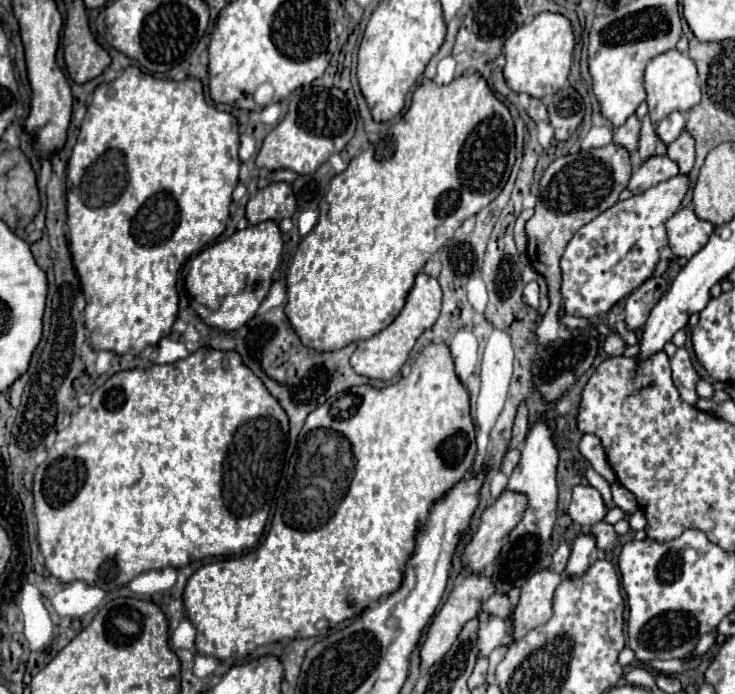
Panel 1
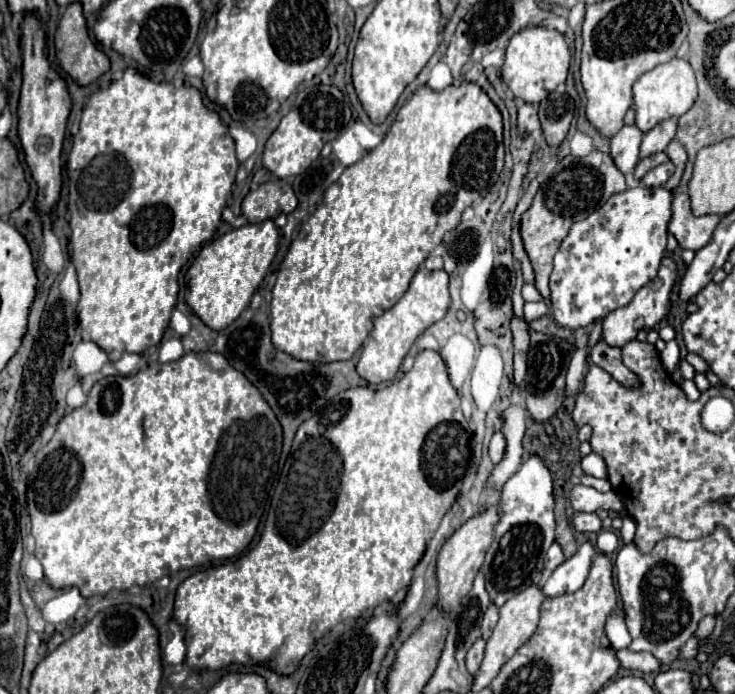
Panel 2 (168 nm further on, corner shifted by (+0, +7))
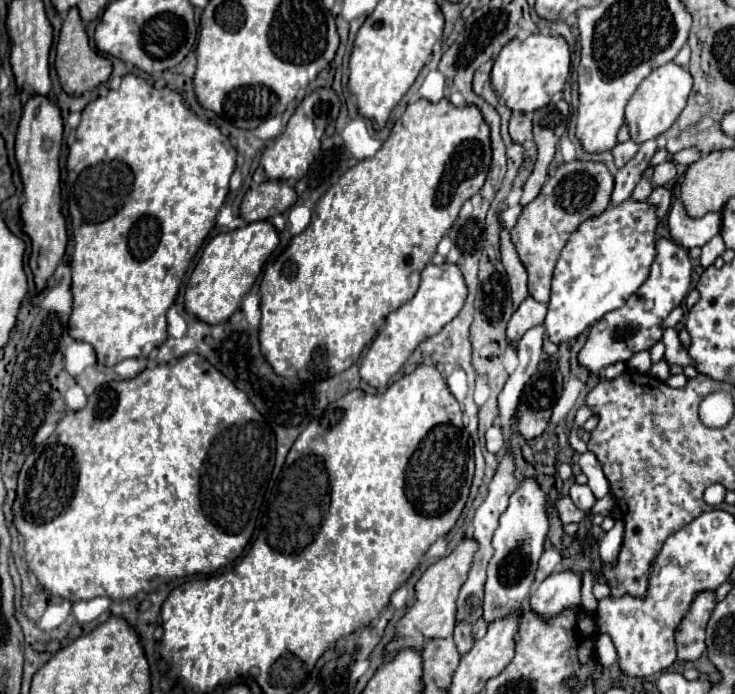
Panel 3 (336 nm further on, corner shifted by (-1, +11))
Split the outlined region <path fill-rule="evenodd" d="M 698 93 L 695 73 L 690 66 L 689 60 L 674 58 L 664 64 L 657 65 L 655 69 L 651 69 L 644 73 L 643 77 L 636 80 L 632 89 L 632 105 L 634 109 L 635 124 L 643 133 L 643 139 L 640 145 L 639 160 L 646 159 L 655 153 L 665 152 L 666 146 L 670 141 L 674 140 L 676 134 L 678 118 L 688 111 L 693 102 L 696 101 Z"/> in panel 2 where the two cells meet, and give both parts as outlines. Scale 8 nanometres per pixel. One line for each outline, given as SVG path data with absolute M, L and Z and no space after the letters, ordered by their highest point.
M674 58L664 64L657 65L644 73L643 77L636 80L632 89L632 105L634 109L635 124L645 134L652 128L656 128L661 121L680 118L688 111L696 101L698 93L695 73L690 66L689 60Z
M677 117L661 121L656 128L643 134L640 145L639 160L646 159L655 153L665 152L666 146L674 140L677 128Z

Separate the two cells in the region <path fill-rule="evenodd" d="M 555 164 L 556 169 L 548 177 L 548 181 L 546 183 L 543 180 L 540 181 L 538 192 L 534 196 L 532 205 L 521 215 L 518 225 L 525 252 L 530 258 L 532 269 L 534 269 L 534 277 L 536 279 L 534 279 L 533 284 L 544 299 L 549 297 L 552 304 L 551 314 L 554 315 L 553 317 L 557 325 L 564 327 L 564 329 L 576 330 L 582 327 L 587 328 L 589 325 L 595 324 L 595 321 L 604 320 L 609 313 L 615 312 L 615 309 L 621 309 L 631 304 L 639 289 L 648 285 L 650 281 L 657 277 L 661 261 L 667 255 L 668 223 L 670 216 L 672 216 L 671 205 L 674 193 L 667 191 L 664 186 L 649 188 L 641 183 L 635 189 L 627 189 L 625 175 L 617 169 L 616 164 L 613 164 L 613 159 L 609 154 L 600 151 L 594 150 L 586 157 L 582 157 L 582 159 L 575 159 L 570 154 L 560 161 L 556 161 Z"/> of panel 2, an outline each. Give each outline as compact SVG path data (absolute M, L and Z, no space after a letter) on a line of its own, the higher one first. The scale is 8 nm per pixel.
M594 150L582 159L575 159L570 154L555 164L556 169L548 181L540 181L531 207L521 215L518 224L525 252L534 269L536 279L533 284L544 299L549 297L549 278L555 253L572 225L596 212L610 197L627 190L625 175L617 169L607 153Z
M639 184L610 197L600 209L572 225L555 253L549 278L551 314L564 329L587 328L631 304L639 289L657 277L667 251L674 193Z

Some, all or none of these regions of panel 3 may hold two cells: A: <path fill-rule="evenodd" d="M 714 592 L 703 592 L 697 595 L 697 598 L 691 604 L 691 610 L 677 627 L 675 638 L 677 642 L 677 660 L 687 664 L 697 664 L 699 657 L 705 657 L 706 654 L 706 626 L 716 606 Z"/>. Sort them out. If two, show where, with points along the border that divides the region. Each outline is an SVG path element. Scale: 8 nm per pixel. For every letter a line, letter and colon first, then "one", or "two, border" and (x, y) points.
A: one

